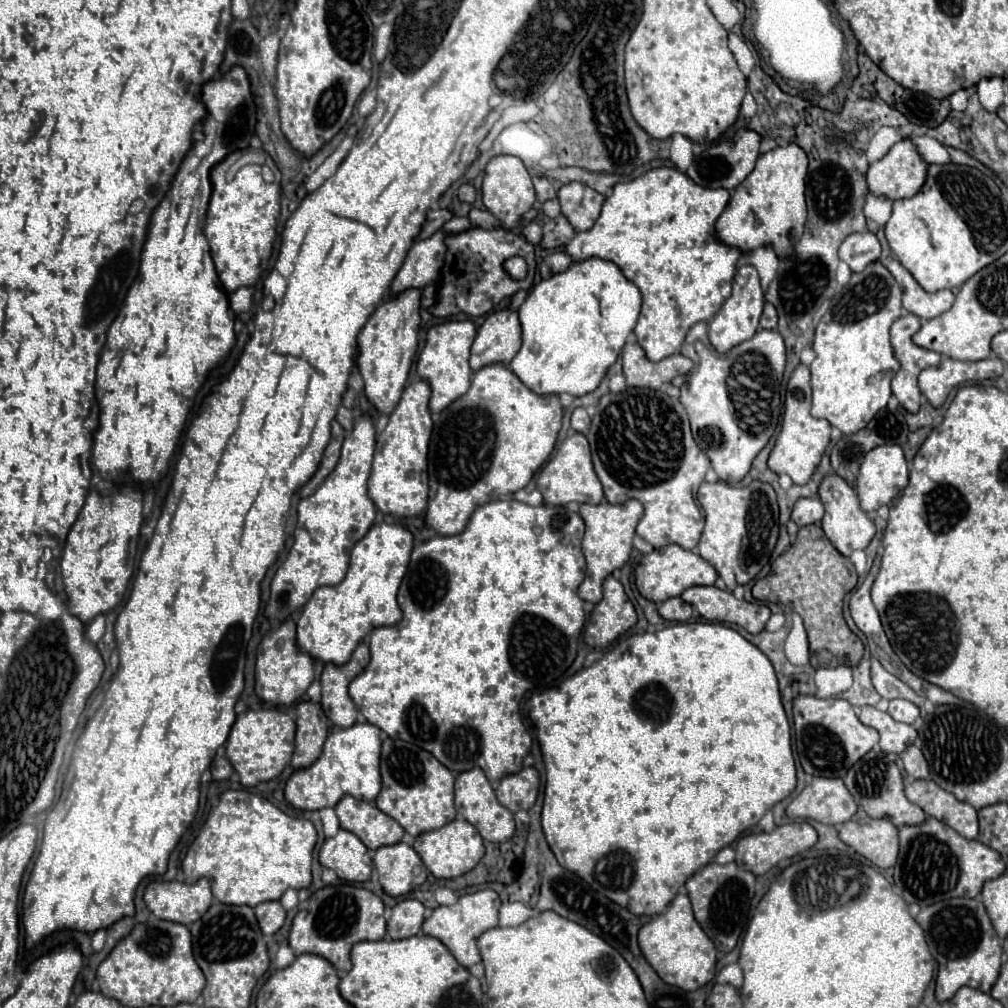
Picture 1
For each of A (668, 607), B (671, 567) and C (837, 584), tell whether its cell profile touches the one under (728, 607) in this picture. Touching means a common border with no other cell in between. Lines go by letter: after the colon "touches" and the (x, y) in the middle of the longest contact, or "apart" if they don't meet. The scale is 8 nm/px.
A: touches (688, 603)
B: touches (697, 585)
C: touches (764, 602)

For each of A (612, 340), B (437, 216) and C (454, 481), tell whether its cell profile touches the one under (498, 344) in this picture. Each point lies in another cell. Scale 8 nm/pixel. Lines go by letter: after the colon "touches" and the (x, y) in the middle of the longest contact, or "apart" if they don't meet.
A: touches (521, 337)
B: apart
C: touches (491, 364)

